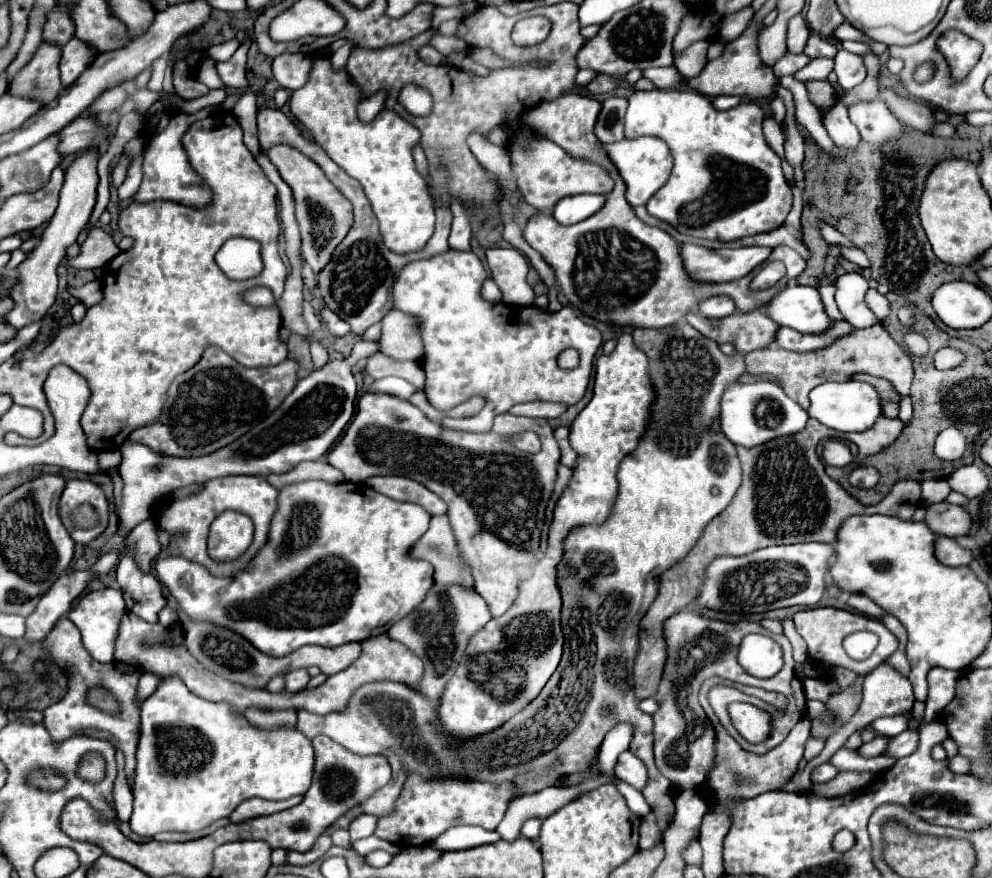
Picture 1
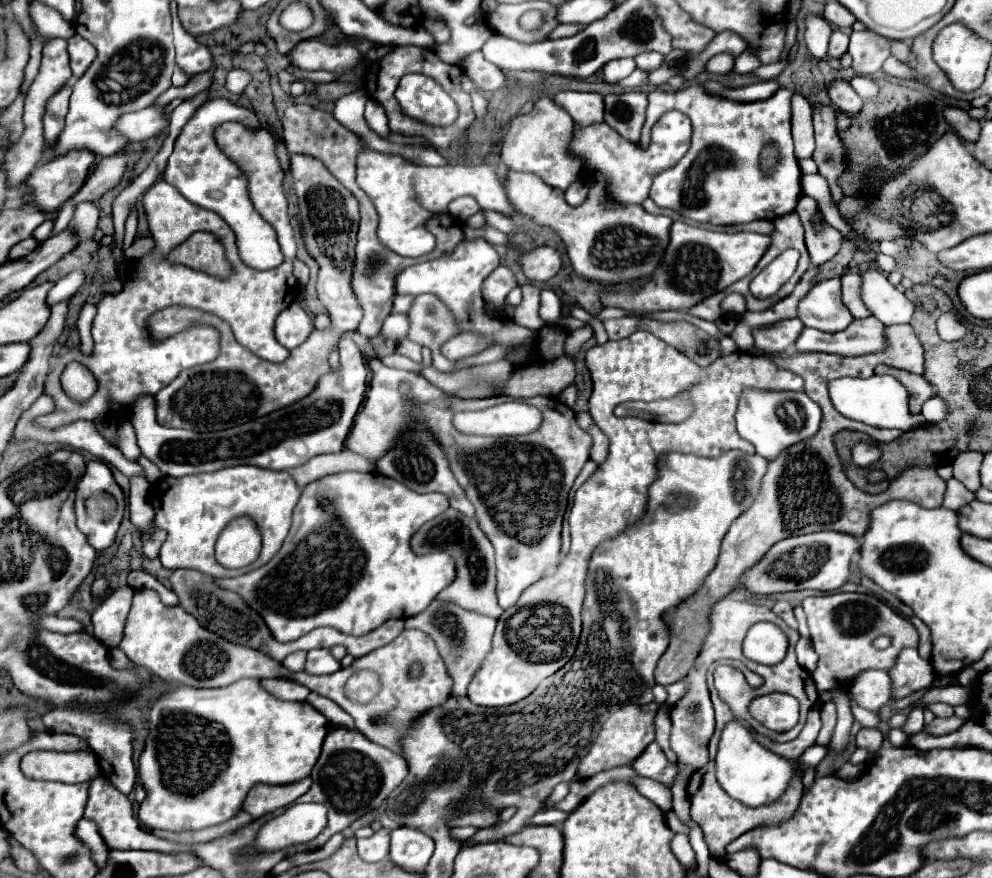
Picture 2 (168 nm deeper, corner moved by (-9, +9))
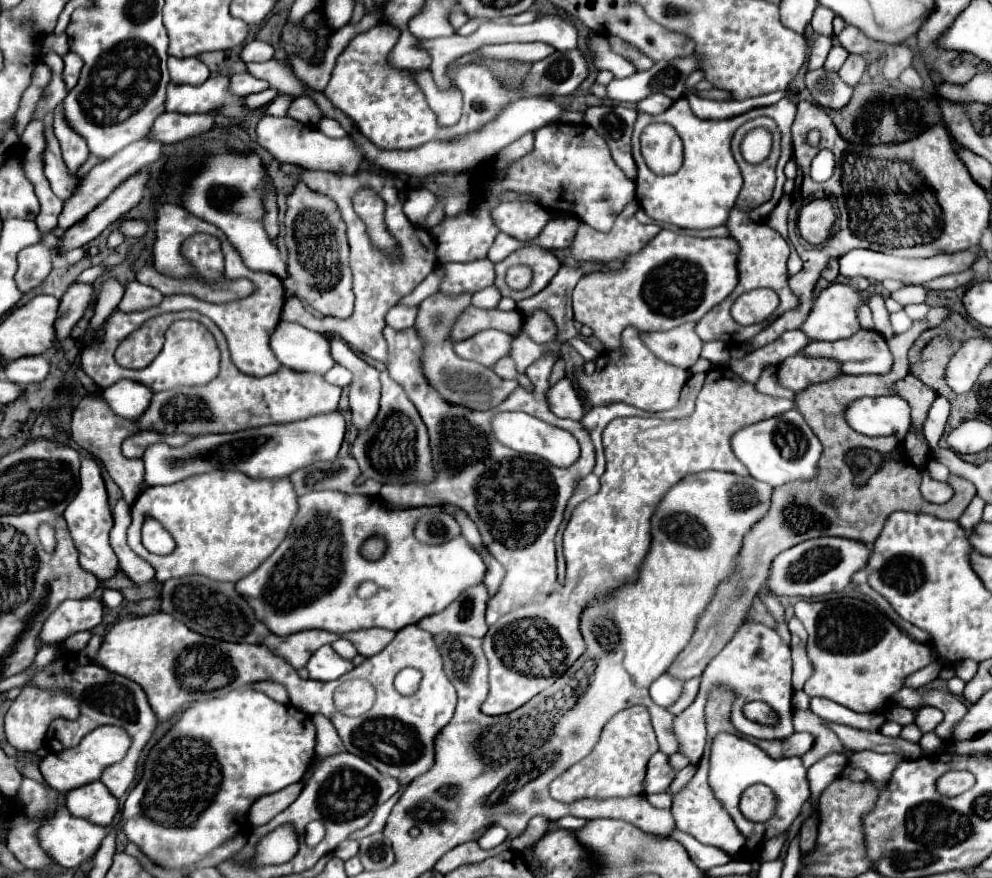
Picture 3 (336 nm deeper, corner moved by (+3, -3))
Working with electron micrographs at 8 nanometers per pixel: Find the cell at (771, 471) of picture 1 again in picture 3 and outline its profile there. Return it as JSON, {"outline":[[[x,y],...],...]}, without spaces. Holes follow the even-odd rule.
{"outline":[[[930,308],[926,320],[914,320],[912,328],[904,334],[896,334],[888,338],[890,352],[894,356],[892,370],[888,374],[864,374],[864,376],[844,376],[832,378],[828,382],[810,384],[808,388],[796,392],[796,408],[812,428],[812,432],[820,438],[824,450],[820,456],[820,470],[812,482],[786,482],[784,486],[776,486],[772,490],[772,506],[768,508],[768,514],[748,530],[748,536],[744,536],[740,554],[736,556],[736,570],[720,582],[716,588],[716,594],[712,596],[712,602],[708,604],[708,610],[700,616],[700,622],[696,624],[696,630],[688,642],[688,646],[678,654],[676,662],[666,670],[666,674],[686,682],[690,678],[696,678],[702,674],[706,664],[726,646],[726,642],[732,638],[736,628],[744,622],[744,616],[752,604],[752,598],[758,594],[762,584],[768,578],[770,562],[776,554],[780,554],[786,548],[792,548],[804,540],[818,538],[818,536],[840,536],[858,540],[864,544],[872,544],[880,530],[884,520],[894,510],[908,510],[908,512],[922,512],[932,514],[936,518],[944,520],[958,520],[960,514],[966,510],[966,506],[972,502],[976,488],[972,482],[950,474],[948,484],[954,490],[954,496],[946,504],[930,504],[920,494],[922,472],[918,466],[908,462],[886,462],[884,468],[880,468],[864,488],[852,486],[852,470],[846,462],[846,452],[856,449],[872,449],[880,454],[890,454],[894,448],[898,448],[898,440],[892,436],[886,438],[868,438],[858,432],[854,432],[846,420],[844,420],[844,408],[848,402],[862,398],[862,396],[886,396],[894,394],[892,384],[902,380],[908,374],[908,350],[914,344],[914,340],[928,328],[938,326],[946,316],[950,314],[948,308]]]}

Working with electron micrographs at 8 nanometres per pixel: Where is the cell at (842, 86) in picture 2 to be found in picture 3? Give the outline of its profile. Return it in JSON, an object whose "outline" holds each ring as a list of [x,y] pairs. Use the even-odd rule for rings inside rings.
{"outline":[[[822,68],[806,72],[806,88],[820,106],[830,110],[842,110],[852,98],[852,88],[844,84],[836,72]]]}

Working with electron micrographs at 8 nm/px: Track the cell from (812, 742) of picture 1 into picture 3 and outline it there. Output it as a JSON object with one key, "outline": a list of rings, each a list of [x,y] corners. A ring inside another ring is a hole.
{"outline":[[[720,732],[712,740],[708,784],[710,784],[716,800],[724,806],[724,810],[736,822],[738,830],[746,836],[746,846],[744,846],[744,852],[742,852],[744,856],[750,856],[750,854],[758,856],[768,838],[772,838],[772,836],[776,836],[780,832],[786,832],[788,826],[792,824],[792,820],[800,814],[800,808],[802,808],[804,800],[810,796],[808,780],[806,780],[806,768],[802,766],[800,758],[772,760],[758,746],[754,746],[752,742],[748,742],[748,740],[744,740],[744,738],[736,736],[736,734],[728,734],[728,732]],[[752,784],[768,786],[772,790],[774,798],[776,798],[776,812],[766,822],[750,822],[738,810],[738,802],[740,802],[742,792]]]}

